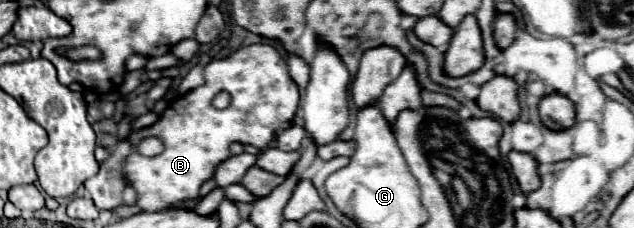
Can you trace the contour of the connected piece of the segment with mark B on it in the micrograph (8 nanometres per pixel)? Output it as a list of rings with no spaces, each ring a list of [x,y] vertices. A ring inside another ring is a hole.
[[[251,44],[251,46],[239,48],[225,60],[209,62],[205,66],[205,84],[203,86],[173,100],[153,126],[141,128],[131,134],[131,154],[125,160],[123,174],[127,174],[127,180],[137,190],[137,206],[141,210],[153,212],[153,210],[165,210],[171,206],[179,206],[185,200],[199,198],[201,184],[213,176],[219,162],[223,162],[225,158],[231,156],[229,149],[231,142],[253,144],[259,150],[267,148],[271,138],[281,134],[281,130],[287,130],[289,126],[293,126],[297,108],[299,108],[299,86],[293,82],[293,78],[289,78],[287,60],[275,46]],[[219,90],[227,90],[231,94],[231,106],[225,110],[217,110],[211,106],[211,98]],[[149,136],[157,136],[163,142],[165,148],[159,156],[139,154],[139,150],[137,150],[139,142]]]

